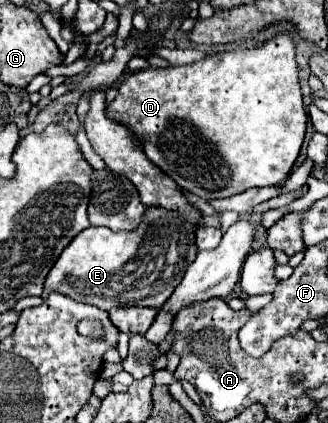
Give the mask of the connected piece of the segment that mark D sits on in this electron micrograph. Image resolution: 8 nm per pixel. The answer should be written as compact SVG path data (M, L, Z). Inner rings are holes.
M280 32L256 48L208 54L186 66L132 72L120 84L116 100L106 108L106 116L120 124L128 124L146 148L150 162L180 188L204 200L228 198L250 188L278 186L288 178L298 158L308 120L302 106L292 36L290 32Z

